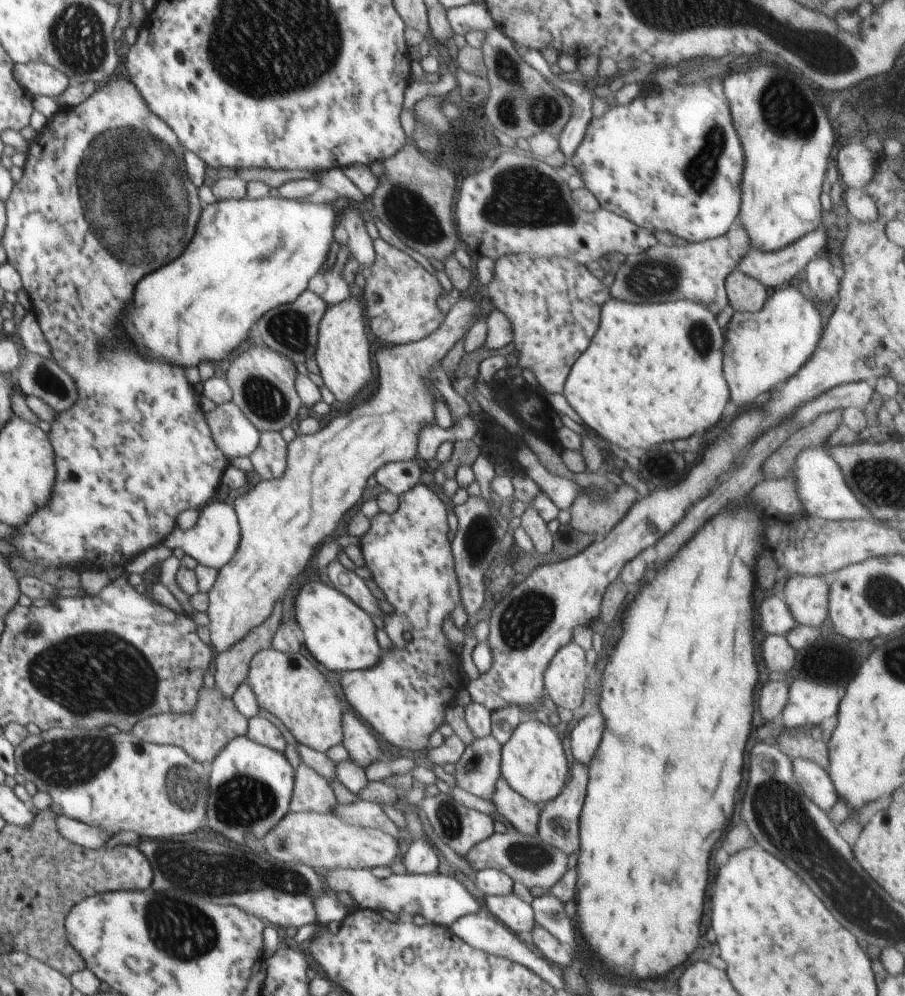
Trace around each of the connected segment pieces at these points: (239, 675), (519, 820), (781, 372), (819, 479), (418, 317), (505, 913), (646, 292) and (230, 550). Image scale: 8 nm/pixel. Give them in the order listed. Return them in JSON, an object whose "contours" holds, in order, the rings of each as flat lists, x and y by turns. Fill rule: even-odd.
{"contours":[[[282,600,276,601,272,614,260,626,253,628,244,638,241,638,236,644,233,644,228,650,221,652,215,658,216,672,214,688,217,691,225,694,225,697,232,698,238,686,247,680,252,657,261,650,272,648,272,638,274,638,278,626,280,626,280,620,282,620]],[[498,777,491,800,497,811,519,833,537,836,540,812,538,806,516,792,504,777]],[[782,288,768,297,766,304,755,313,735,312,723,330,725,341,723,346,723,375,729,386,731,402,736,406,746,406,756,400,762,392,770,392,793,377,800,367,815,352,818,341,823,333,822,316,818,308,796,288]],[[824,446,804,449,794,466,787,468,787,473,794,472,796,475,799,499,803,502,802,506,806,513,829,521,875,520,871,510,868,510,868,507,864,506,849,489,842,469,826,450]],[[380,237,373,240,374,262,361,268,365,276,364,302,368,333,382,342,405,345,430,336,446,316,438,309,436,300,440,296,451,297,442,289,436,275,424,268,421,259,411,257]],[[513,892,509,895,485,895,484,904,490,910,494,917,497,918,505,927,508,927,517,936,529,936,535,924,534,911,532,905,523,902]],[[740,220,722,236,683,246,657,243,642,254,627,255,620,266,612,288,612,298,635,304,662,303,671,300,702,303,715,315,729,305,725,289,726,277,737,270,743,258,752,249,751,238]],[[212,502,200,508,198,520,192,528,183,531,176,526,162,543,171,550,182,548,199,564,221,569,236,554,240,539,241,530,235,508,226,502]]]}

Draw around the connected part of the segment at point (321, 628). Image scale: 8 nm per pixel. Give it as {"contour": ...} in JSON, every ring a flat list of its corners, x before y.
{"contour":[[306,581,295,598,295,612,298,626,304,634,304,646,308,652,328,670,334,672,355,671,374,666,381,658,382,650,377,644,376,624,369,614,358,608,347,596,344,596,335,586,322,581]]}

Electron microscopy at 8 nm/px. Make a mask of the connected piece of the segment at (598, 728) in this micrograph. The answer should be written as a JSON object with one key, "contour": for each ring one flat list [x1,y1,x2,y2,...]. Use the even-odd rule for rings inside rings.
{"contour":[[588,714,570,732,572,756,575,762,578,761,585,767,589,766,604,730,604,718,600,718,600,714]]}

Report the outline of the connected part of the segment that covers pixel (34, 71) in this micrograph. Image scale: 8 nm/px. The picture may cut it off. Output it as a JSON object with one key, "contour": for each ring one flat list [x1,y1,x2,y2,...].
{"contour":[[40,61,15,63,13,73,16,82,31,96,50,96,55,99,72,84,57,68]]}

